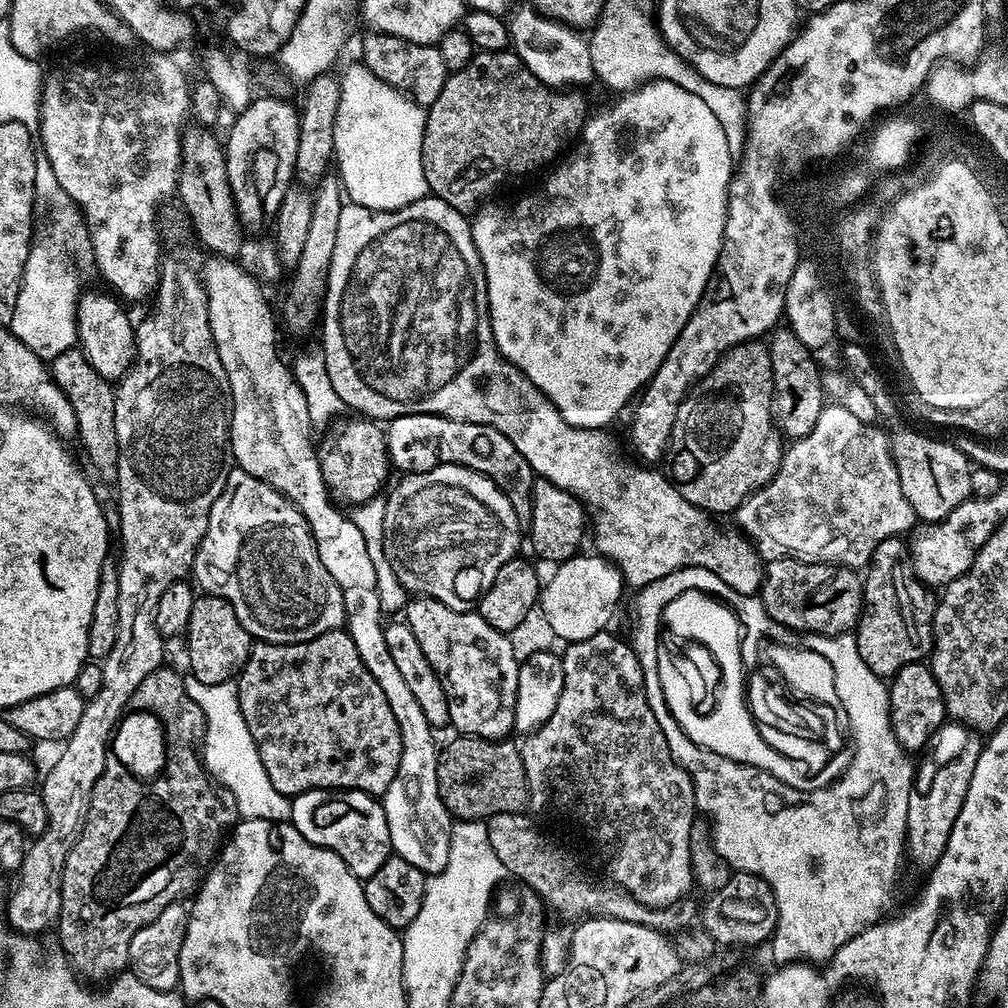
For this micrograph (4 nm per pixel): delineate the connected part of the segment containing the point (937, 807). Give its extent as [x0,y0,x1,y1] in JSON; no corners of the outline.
[906,722,982,870]

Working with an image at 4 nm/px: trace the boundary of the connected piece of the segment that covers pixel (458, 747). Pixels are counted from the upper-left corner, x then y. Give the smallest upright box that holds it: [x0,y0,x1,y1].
[438,734,528,821]

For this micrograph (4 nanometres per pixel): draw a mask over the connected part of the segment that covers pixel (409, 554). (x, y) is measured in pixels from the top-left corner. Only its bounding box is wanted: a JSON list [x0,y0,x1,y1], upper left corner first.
[384,464,522,612]

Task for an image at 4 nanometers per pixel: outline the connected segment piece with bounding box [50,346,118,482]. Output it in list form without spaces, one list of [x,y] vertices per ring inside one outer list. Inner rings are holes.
[[[79,347],[67,348],[58,358],[50,361],[50,375],[62,394],[74,408],[74,418],[76,419],[76,433],[78,441],[84,447],[84,452],[88,455],[88,460],[92,463],[92,468],[108,482],[115,481],[116,467],[118,466],[118,434],[114,430],[114,402],[116,394],[113,385],[90,366],[90,362],[84,356]]]

